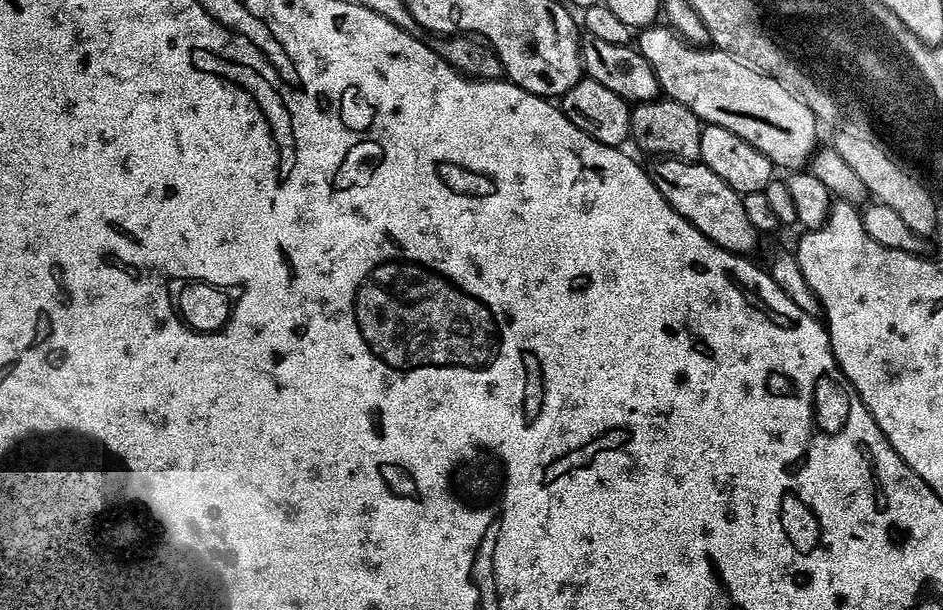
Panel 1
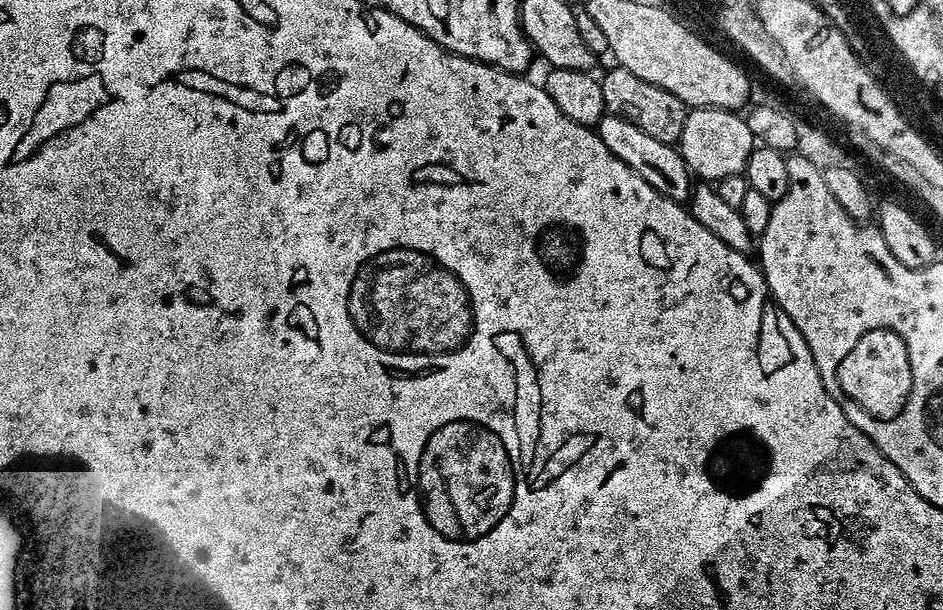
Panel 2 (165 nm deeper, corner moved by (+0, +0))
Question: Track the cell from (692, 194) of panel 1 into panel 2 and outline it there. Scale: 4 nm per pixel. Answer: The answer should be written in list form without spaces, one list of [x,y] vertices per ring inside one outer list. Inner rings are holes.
[[[605,114],[600,119],[598,135],[606,150],[614,154],[614,158],[630,166],[630,170],[634,170],[638,178],[642,178],[642,182],[654,186],[658,194],[670,198],[673,202],[684,202],[691,197],[694,191],[693,177],[684,164],[684,159],[680,157],[679,151],[673,145],[658,142],[658,138],[650,138],[650,134],[638,130],[634,122],[626,122],[626,118],[618,118],[611,114]]]

